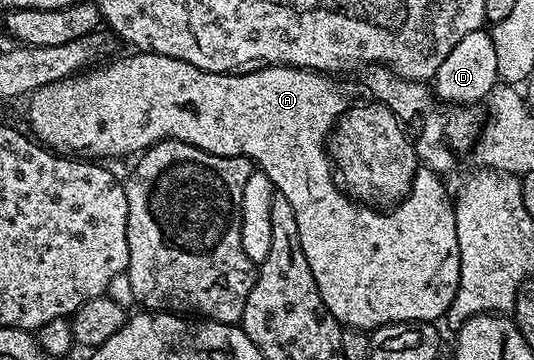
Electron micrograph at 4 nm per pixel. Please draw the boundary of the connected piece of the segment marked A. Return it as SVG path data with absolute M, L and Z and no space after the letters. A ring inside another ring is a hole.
M155 51L143 53L132 53L125 59L113 58L109 67L101 71L89 70L87 73L76 73L71 77L62 80L61 83L51 83L45 87L39 87L27 96L28 123L32 126L31 134L43 146L56 153L71 153L76 157L100 157L96 155L132 155L143 153L149 147L162 139L177 139L183 143L194 145L206 153L214 153L222 157L238 157L245 155L251 159L259 170L270 177L270 181L276 186L277 192L294 209L294 217L298 220L298 237L302 245L302 253L306 253L306 261L310 261L310 273L314 273L314 281L318 285L318 293L330 309L330 313L338 322L341 328L357 327L359 331L369 333L377 327L385 327L391 323L432 323L436 319L443 320L450 309L450 301L454 301L454 293L458 293L458 277L460 276L460 258L458 257L458 229L456 228L456 208L453 196L448 195L444 188L445 180L437 175L435 171L420 169L413 179L412 189L400 202L391 209L373 209L355 198L349 197L338 186L337 176L334 174L334 166L326 150L326 137L333 131L333 127L339 122L340 116L350 107L350 101L344 96L344 91L335 83L333 76L319 71L310 71L306 67L289 67L281 65L278 67L257 67L255 71L245 75L219 75L198 69L181 59L158 55Z

